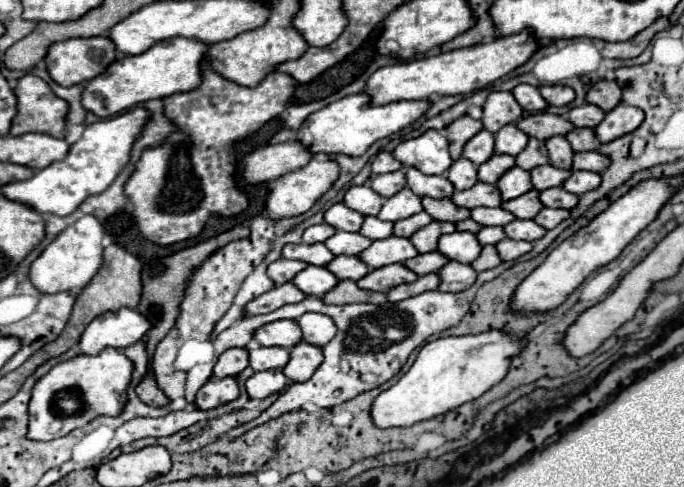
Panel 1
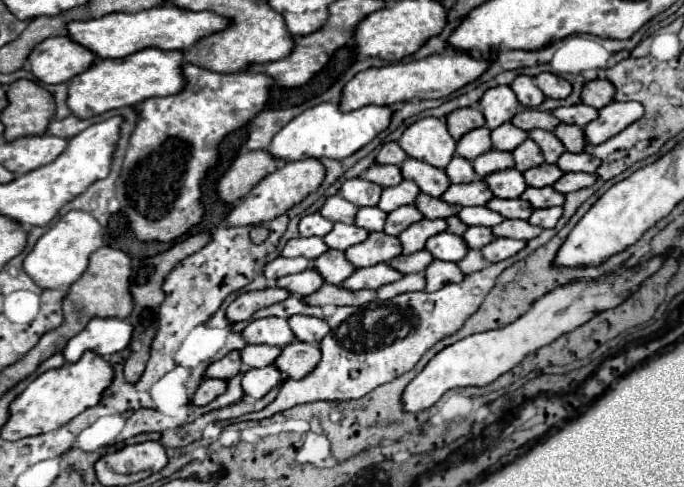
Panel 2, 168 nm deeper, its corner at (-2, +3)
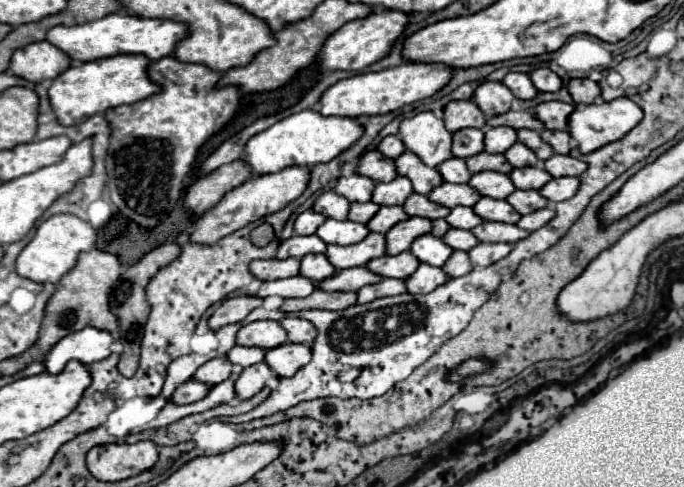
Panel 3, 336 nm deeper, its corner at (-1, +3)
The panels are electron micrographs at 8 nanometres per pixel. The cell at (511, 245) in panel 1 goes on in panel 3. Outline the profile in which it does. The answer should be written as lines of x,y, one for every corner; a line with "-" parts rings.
478,243
476,247
472,247
468,251
470,255
470,263
474,267
488,267
496,261
500,261
502,257
506,257
510,253
512,245
510,243

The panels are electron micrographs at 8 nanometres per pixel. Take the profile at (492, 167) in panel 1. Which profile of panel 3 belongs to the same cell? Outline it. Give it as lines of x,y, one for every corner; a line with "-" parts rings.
478,153
466,159
466,165
470,173
480,173
480,171
498,171
498,173
510,173
512,165
506,161
504,155
492,155
492,153

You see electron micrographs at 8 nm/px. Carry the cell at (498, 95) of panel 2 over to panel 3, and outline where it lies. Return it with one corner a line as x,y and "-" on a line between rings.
484,81
472,95
472,101
482,109
482,113
490,119
494,115
510,111
510,101
514,99
512,91
500,81

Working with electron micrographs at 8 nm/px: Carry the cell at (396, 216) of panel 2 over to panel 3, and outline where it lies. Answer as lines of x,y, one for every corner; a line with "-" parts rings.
392,205
392,207
380,207
378,213
366,223
366,227
374,233
386,233
390,227
394,227
398,221
408,219
408,215
404,213
404,209
400,205

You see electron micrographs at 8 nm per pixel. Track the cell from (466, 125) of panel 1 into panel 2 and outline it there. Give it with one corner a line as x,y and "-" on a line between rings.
471,107
457,109
447,115
447,127
449,127
449,133
455,141
459,141
465,133
469,133
477,127
483,127
483,125
485,125
483,113
477,109
471,109

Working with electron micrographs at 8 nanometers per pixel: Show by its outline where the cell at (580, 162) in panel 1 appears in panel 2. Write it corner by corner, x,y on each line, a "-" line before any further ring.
563,153
563,157
559,157
557,161
559,169
563,169
565,173
569,171
583,171
583,173
595,173
597,167
601,165
601,161
589,153

